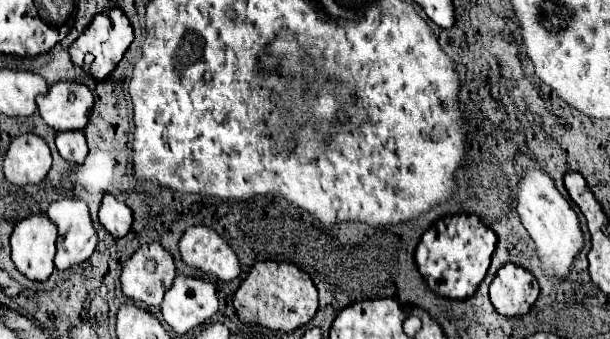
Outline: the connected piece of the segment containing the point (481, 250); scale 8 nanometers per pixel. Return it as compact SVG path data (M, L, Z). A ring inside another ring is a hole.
M454 214L438 218L428 232L422 234L416 248L416 264L428 286L448 298L468 298L476 292L490 266L498 236L474 214Z

